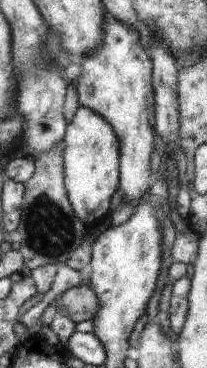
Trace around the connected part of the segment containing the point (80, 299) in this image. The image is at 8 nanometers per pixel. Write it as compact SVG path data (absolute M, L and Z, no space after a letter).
M78 285L72 287L63 294L57 296L55 300L57 309L65 308L69 318L74 323L83 322L83 320L93 320L99 308L99 300L94 290L87 285Z

